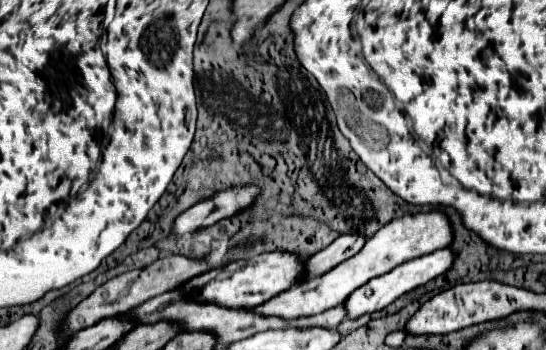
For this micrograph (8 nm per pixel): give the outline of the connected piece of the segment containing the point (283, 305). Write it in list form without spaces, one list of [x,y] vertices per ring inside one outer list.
[[[439,210],[419,212],[413,216],[407,214],[407,216],[395,218],[393,222],[389,222],[387,226],[377,230],[377,234],[373,238],[369,238],[367,244],[355,256],[351,256],[345,262],[341,262],[339,266],[331,268],[323,276],[303,280],[301,284],[293,286],[291,290],[281,292],[279,296],[271,298],[269,302],[257,306],[255,312],[265,314],[265,316],[273,314],[273,316],[281,316],[281,318],[301,318],[301,316],[319,314],[323,310],[329,310],[329,308],[345,302],[345,298],[349,298],[349,294],[353,290],[361,288],[371,278],[387,274],[395,266],[399,266],[411,258],[429,254],[443,246],[451,246],[451,242],[453,242],[453,226],[451,226],[449,218]]]

